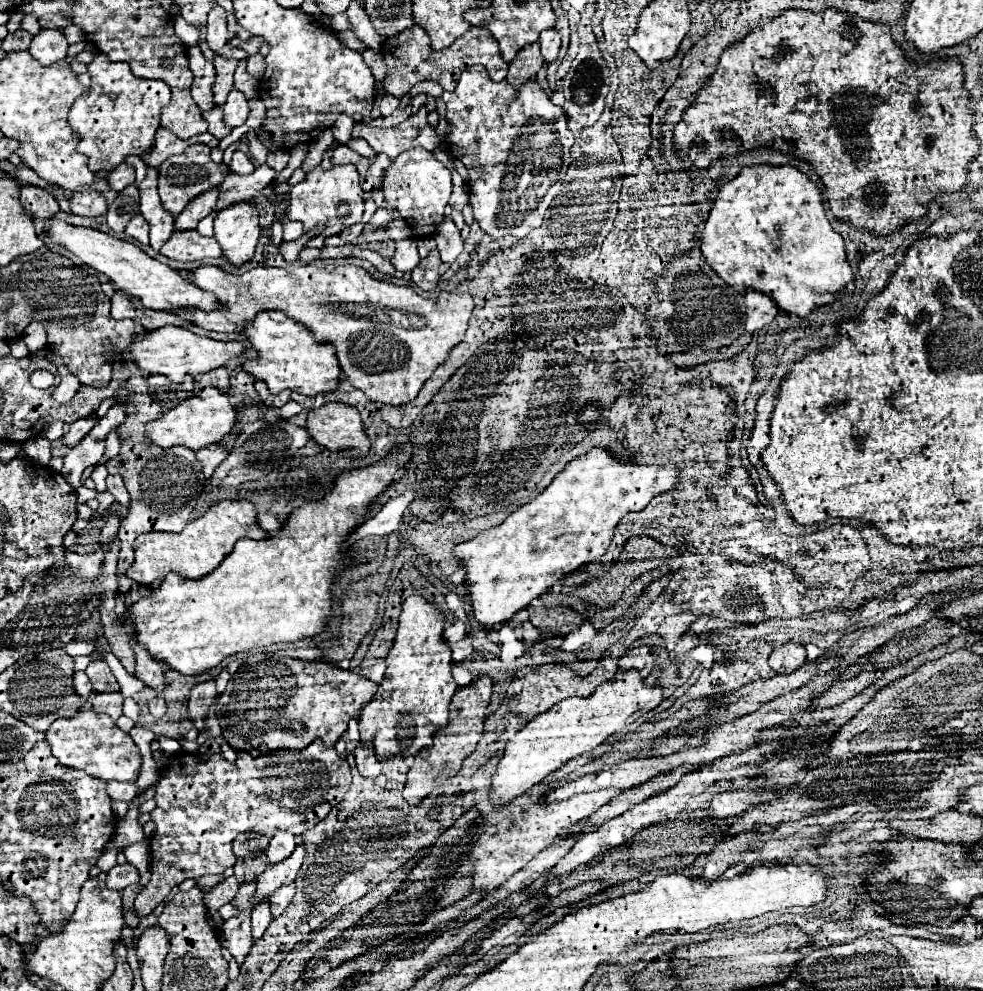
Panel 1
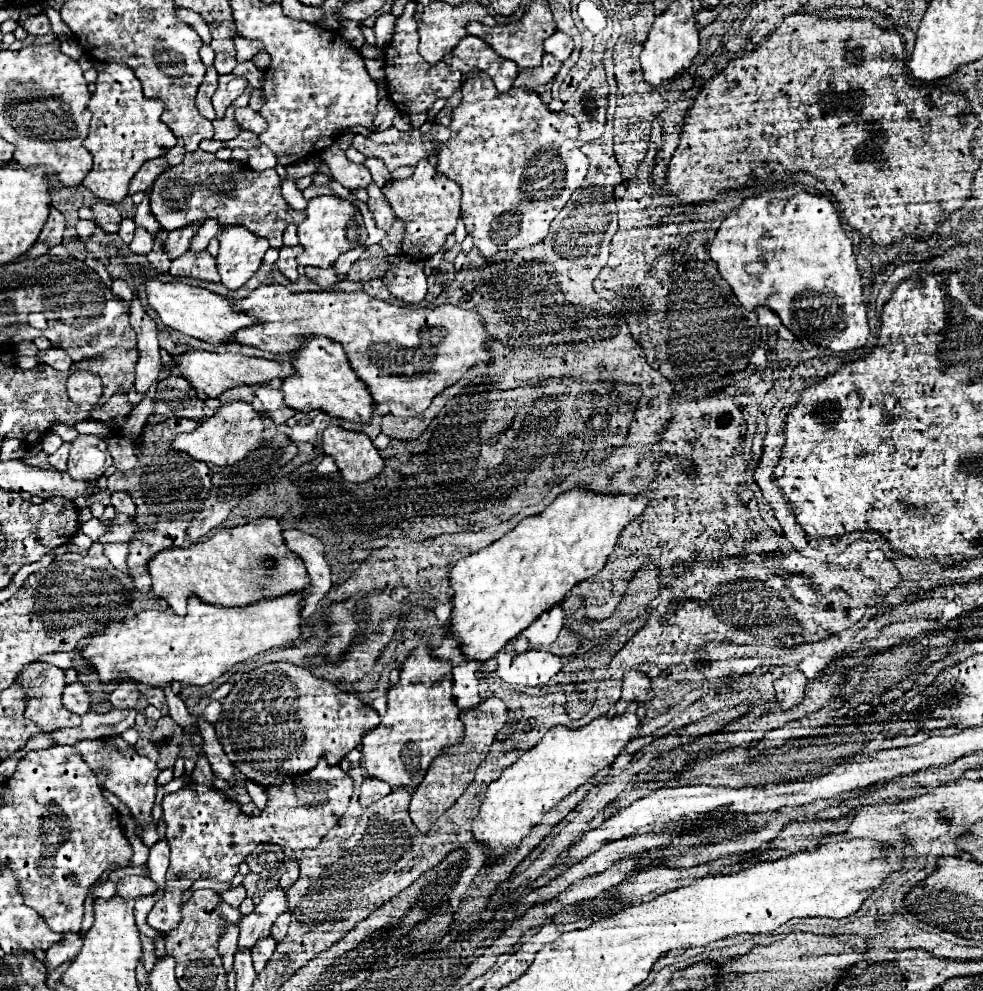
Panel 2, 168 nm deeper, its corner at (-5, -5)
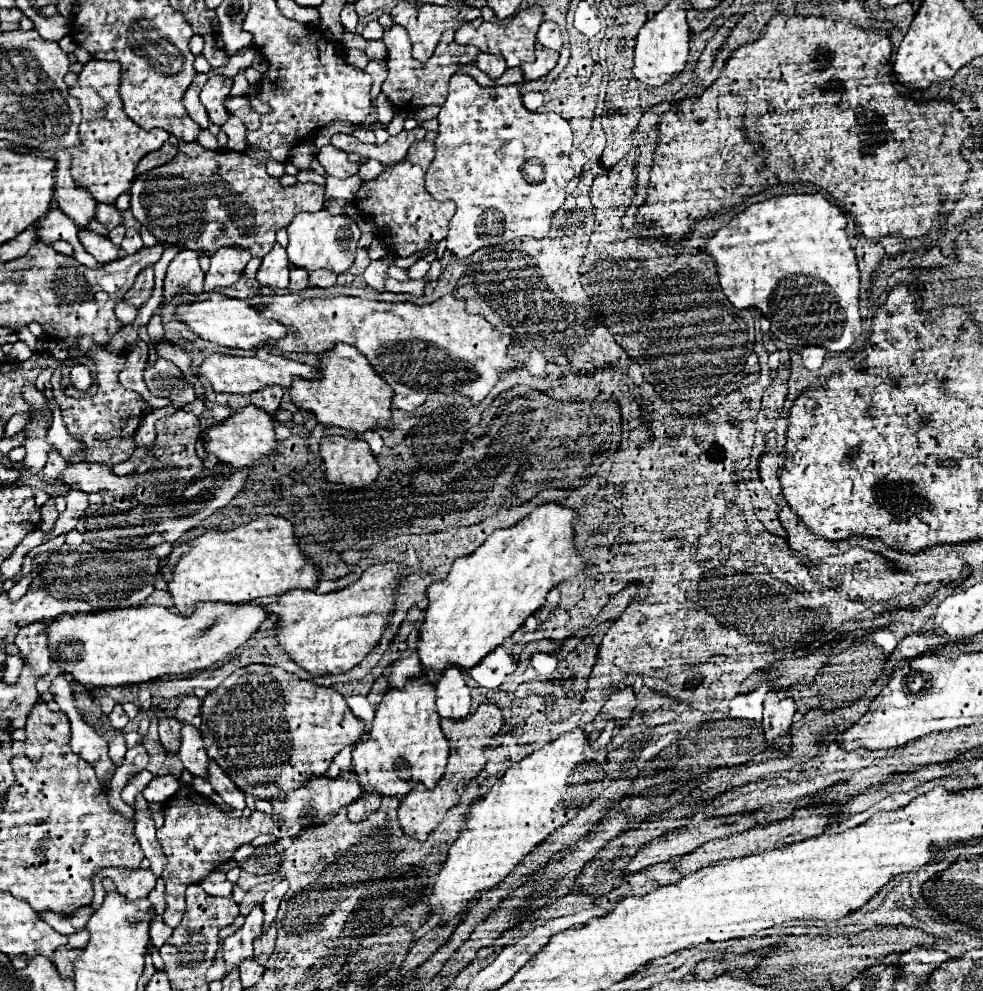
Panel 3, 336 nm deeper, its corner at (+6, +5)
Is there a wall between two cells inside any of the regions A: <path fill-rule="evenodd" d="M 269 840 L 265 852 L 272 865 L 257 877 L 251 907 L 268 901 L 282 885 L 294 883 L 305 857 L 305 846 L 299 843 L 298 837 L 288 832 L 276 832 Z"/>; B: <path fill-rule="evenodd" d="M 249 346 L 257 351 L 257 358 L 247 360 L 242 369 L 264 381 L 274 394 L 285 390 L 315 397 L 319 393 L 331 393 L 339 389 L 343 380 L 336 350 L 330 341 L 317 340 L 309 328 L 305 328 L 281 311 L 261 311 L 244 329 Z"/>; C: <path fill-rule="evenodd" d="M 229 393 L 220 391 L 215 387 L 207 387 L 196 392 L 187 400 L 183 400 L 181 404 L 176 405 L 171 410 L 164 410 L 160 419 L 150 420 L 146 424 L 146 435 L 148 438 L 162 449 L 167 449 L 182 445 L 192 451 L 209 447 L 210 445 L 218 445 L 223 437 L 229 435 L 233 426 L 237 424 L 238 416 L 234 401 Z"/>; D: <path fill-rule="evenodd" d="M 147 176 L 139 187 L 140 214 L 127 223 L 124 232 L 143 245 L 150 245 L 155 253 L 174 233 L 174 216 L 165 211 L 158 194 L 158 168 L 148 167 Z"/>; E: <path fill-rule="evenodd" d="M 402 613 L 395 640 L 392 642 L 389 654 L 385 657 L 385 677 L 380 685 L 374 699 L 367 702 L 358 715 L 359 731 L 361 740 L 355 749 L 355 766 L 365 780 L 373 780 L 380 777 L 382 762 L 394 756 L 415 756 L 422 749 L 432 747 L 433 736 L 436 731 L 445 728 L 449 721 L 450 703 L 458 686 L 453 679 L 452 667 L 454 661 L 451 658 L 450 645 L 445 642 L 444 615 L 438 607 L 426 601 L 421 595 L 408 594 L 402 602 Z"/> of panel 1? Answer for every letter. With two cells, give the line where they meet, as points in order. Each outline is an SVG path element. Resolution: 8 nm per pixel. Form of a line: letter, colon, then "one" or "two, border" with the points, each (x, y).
A: two, border (299, 843), (288, 857), (272, 865)
B: one
C: one
D: two, border (140, 213), (148, 224), (149, 244)
E: two, border (360, 741), (363, 746), (369, 747), (382, 761)

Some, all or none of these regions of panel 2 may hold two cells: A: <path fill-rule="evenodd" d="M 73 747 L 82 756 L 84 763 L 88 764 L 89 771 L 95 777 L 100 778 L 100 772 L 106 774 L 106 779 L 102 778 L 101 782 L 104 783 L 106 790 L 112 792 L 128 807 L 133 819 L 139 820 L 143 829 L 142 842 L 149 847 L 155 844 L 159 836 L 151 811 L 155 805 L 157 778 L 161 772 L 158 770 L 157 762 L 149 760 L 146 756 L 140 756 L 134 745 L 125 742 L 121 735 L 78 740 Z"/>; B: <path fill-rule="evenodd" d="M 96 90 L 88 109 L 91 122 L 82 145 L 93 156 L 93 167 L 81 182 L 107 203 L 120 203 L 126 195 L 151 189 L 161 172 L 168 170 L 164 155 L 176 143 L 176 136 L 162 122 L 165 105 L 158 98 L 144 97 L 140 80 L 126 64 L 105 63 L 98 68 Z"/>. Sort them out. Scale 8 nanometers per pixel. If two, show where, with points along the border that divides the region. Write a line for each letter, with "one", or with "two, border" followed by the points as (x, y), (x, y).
A: one
B: two, border (162, 157), (147, 160), (133, 174), (127, 186), (128, 194)

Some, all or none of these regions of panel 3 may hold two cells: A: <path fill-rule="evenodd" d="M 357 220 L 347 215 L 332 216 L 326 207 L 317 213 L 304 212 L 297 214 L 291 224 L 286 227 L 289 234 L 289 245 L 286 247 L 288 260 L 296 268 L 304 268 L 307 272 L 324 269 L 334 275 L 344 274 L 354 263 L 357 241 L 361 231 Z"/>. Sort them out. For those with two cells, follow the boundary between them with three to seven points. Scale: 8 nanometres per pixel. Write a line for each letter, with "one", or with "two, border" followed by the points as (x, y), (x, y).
A: one

